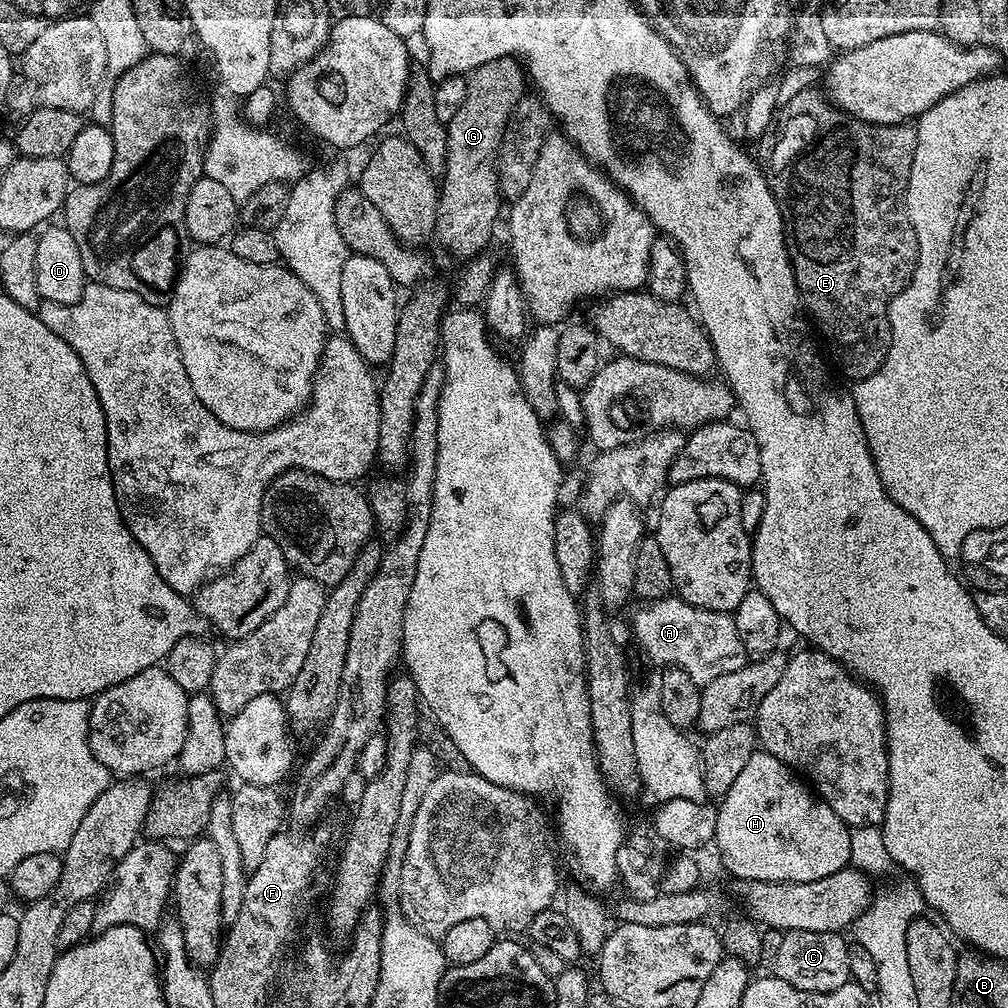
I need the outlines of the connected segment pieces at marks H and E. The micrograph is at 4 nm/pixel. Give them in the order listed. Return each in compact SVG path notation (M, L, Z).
M763 750L756 751L750 758L750 762L746 762L746 766L742 769L742 774L738 774L734 786L730 786L728 793L719 801L714 827L716 827L716 832L714 828L714 840L716 836L716 848L720 851L720 860L741 882L750 880L786 882L787 884L790 882L818 882L818 878L830 878L830 874L838 874L838 870L849 867L850 864L850 838L852 834L848 825L842 822L842 818L838 818L838 814L834 814L834 810L830 810L830 806L825 800L821 800L819 796L809 791L797 779L791 768L786 767L778 758L774 758L772 753Z
M804 88L789 98L788 112L796 117L781 130L780 137L777 138L776 145L772 148L772 169L769 167L766 175L768 185L772 187L772 193L784 219L784 240L788 244L788 256L792 259L792 273L800 291L803 307L814 324L814 319L816 319L821 334L828 339L828 344L832 347L833 354L840 359L841 366L852 375L852 378L863 378L880 369L886 358L890 343L888 304L899 292L904 291L916 269L918 238L914 234L914 226L908 220L908 213L904 210L904 191L908 188L910 166L914 166L914 150L918 146L918 138L915 127L908 122L871 124L865 120L846 118L845 113L829 103L823 91L820 92L815 92L812 88Z

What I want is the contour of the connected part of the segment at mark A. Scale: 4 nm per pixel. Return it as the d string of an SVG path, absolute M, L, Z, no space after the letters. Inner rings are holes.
M677 596L649 601L640 608L632 620L632 632L645 656L652 663L658 664L658 667L681 668L690 675L690 678L693 678L696 684L703 686L712 682L714 678L720 678L722 674L744 668L748 662L745 647L738 637L735 619L729 613L694 607L693 604L688 604Z

